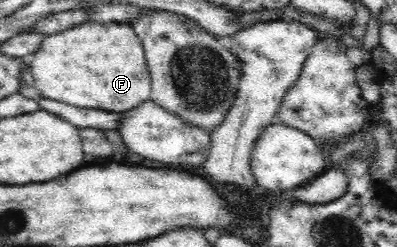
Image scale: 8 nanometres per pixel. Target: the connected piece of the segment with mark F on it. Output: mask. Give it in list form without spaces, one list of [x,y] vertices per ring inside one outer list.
[[[89,21],[46,36],[28,61],[41,98],[105,112],[129,111],[149,100],[149,72],[143,45],[127,23]]]

